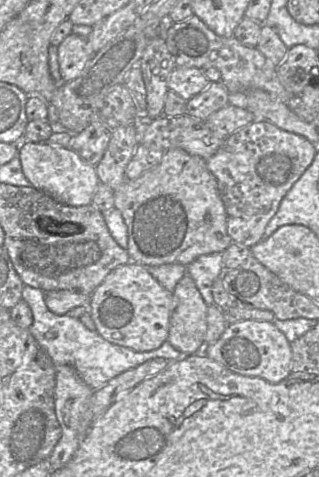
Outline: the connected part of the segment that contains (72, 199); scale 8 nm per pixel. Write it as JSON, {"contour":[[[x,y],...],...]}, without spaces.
{"contour":[[[24,142],[19,146],[18,158],[22,171],[32,187],[46,192],[55,200],[69,206],[91,204],[99,184],[95,167],[86,163],[71,148],[48,143]]]}

